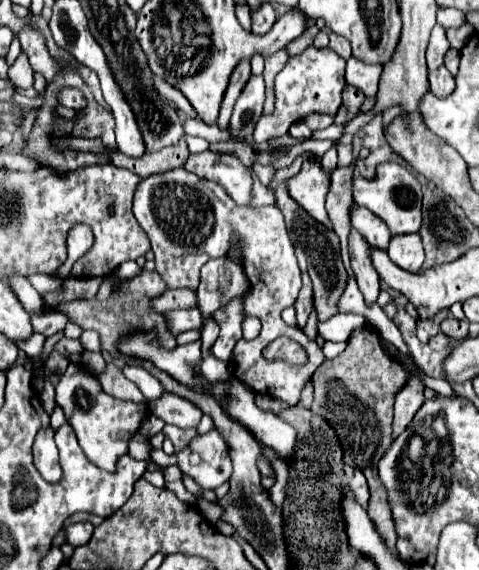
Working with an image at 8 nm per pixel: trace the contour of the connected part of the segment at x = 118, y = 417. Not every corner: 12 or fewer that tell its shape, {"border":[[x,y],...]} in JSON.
{"border":[[69,364],[57,404],[85,456],[113,472],[147,406]]}

